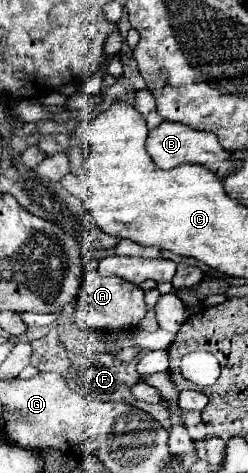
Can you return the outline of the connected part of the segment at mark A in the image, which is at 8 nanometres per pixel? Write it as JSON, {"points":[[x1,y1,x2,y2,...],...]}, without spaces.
{"points":[[84,254,84,278,82,288,76,304,76,320,80,326,94,328,94,330,116,330,116,328,136,328,146,314,144,306,144,292,134,284,126,282,120,276,100,276,96,272,96,256]]}

